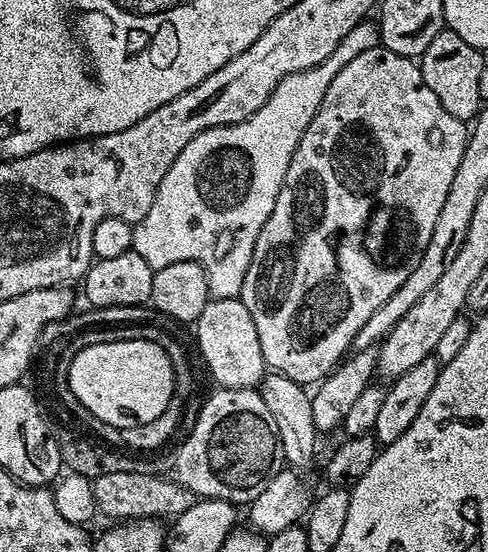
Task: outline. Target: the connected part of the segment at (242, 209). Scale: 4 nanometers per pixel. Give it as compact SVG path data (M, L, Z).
M372 20L362 21L345 36L338 48L334 48L334 52L330 52L330 56L326 56L326 60L322 60L322 64L284 77L270 100L254 116L233 126L215 126L194 136L194 140L182 148L174 164L170 164L160 187L156 189L150 212L146 212L144 219L135 223L132 249L142 256L142 260L146 260L146 264L152 266L153 271L166 268L166 264L199 262L208 277L208 292L212 298L237 297L250 268L256 237L262 232L270 212L274 212L274 204L289 170L290 160L310 120L317 114L326 96L326 88L330 88L330 80L334 80L334 76L338 76L338 72L342 72L342 68L350 64L354 56L379 45L379 25Z

